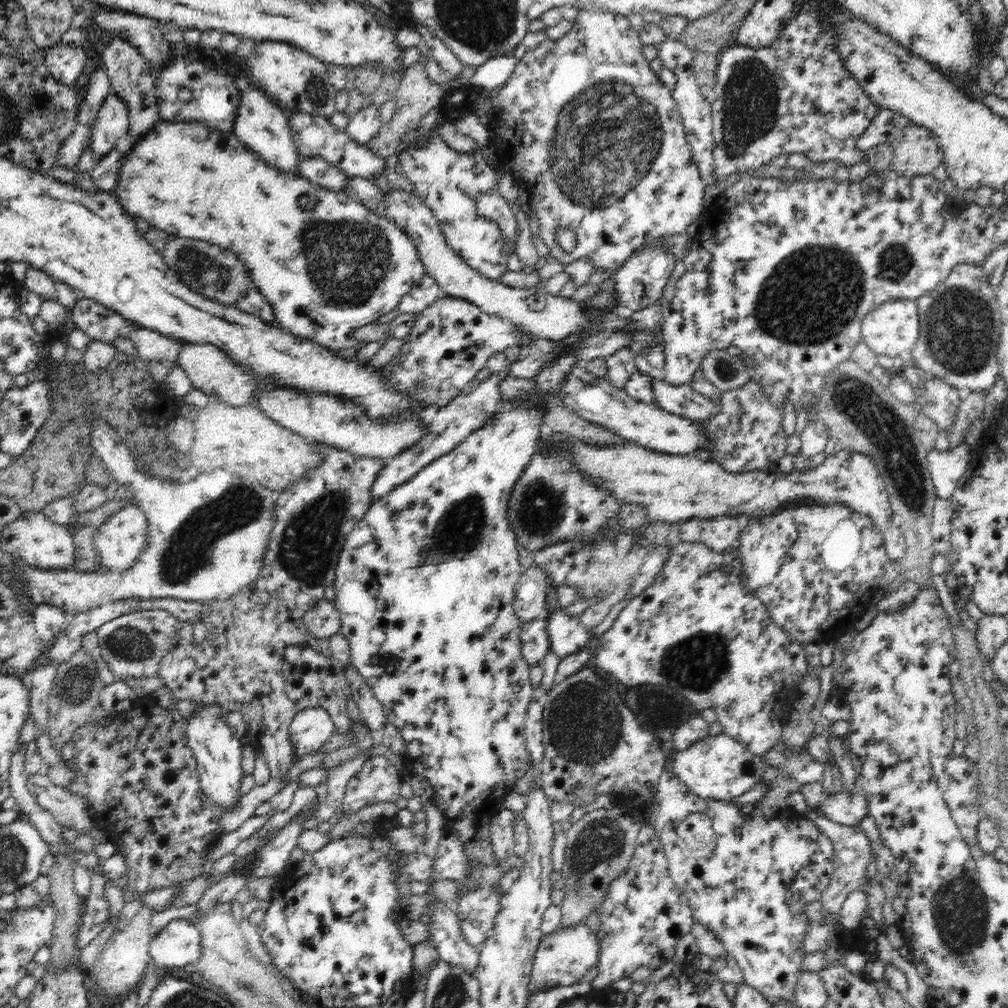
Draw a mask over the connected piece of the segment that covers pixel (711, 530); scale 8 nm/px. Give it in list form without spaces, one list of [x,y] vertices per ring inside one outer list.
[[[728,516],[706,519],[701,524],[701,536],[698,540],[714,551],[737,547],[743,524],[743,521]]]

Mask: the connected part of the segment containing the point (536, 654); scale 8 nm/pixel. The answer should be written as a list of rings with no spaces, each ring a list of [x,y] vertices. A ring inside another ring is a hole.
[[[547,618],[524,623],[519,635],[520,653],[530,668],[537,668],[550,652],[550,639],[547,634]]]

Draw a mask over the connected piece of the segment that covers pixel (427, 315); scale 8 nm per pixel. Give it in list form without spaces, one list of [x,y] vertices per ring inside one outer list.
[[[441,295],[417,315],[400,354],[385,364],[383,374],[393,388],[405,390],[418,402],[441,409],[476,383],[476,374],[492,354],[535,339],[536,336],[518,331],[511,321],[486,314],[466,300]]]

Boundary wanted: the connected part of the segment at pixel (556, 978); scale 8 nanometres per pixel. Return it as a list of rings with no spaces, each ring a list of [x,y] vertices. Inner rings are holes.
[[[584,923],[558,928],[543,936],[532,960],[529,996],[550,988],[571,986],[584,979],[590,968],[597,967],[599,950],[600,945],[596,935]]]

